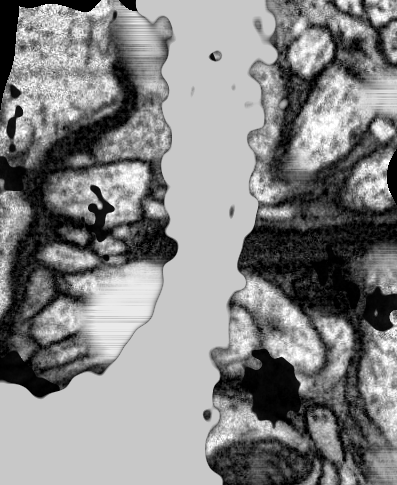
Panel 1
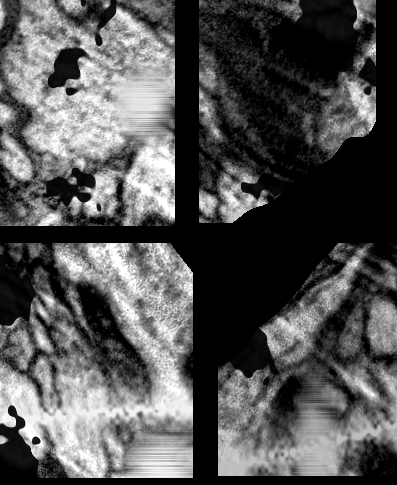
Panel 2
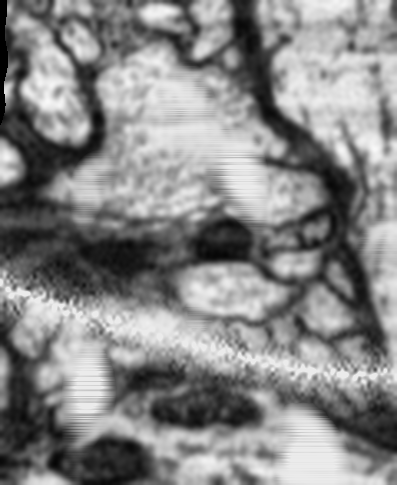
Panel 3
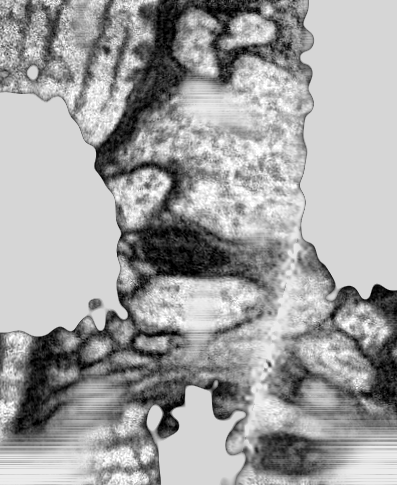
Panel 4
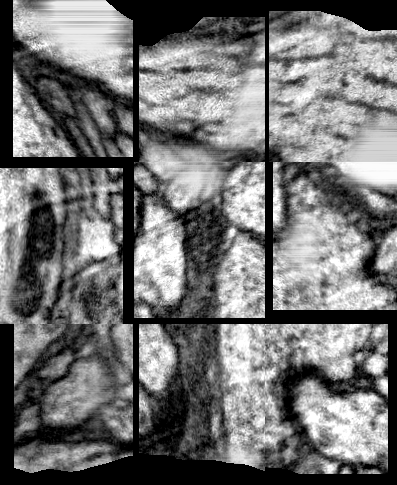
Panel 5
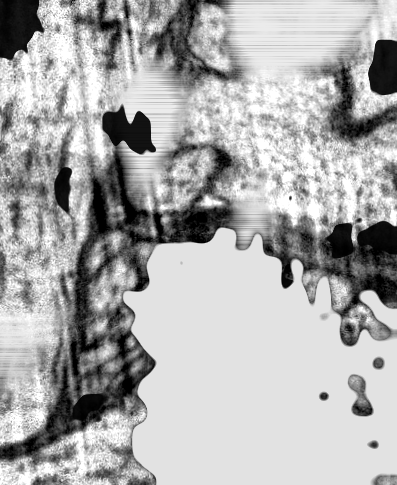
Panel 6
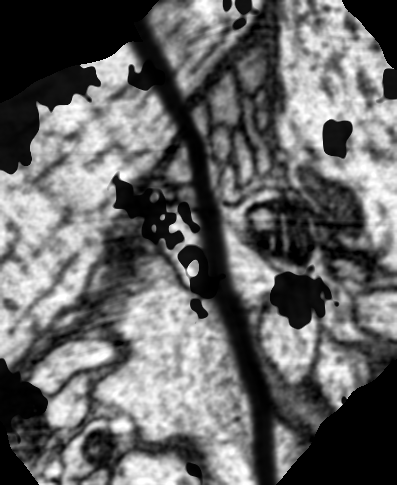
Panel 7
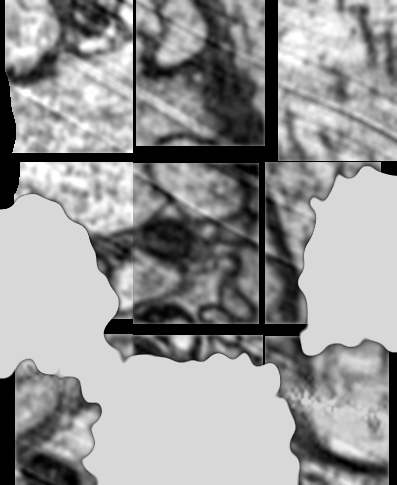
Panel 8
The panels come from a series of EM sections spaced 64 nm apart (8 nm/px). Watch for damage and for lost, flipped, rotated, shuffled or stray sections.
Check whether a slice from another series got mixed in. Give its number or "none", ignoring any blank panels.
none

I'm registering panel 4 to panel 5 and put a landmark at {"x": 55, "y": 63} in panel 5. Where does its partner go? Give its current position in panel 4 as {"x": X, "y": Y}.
{"x": 35, "y": 413}

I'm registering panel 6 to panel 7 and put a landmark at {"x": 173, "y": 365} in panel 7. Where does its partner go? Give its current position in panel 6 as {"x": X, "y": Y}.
{"x": 282, "y": 113}

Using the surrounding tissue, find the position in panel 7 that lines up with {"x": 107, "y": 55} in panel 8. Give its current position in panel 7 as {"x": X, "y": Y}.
{"x": 128, "y": 410}

